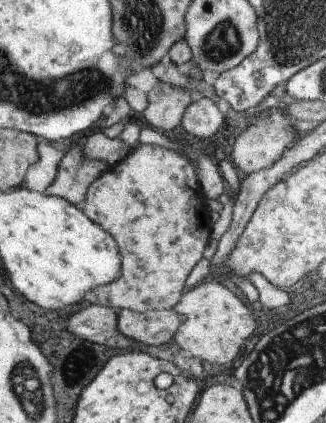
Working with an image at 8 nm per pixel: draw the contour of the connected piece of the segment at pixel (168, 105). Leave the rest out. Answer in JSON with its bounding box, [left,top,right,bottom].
[141,83,195,132]

